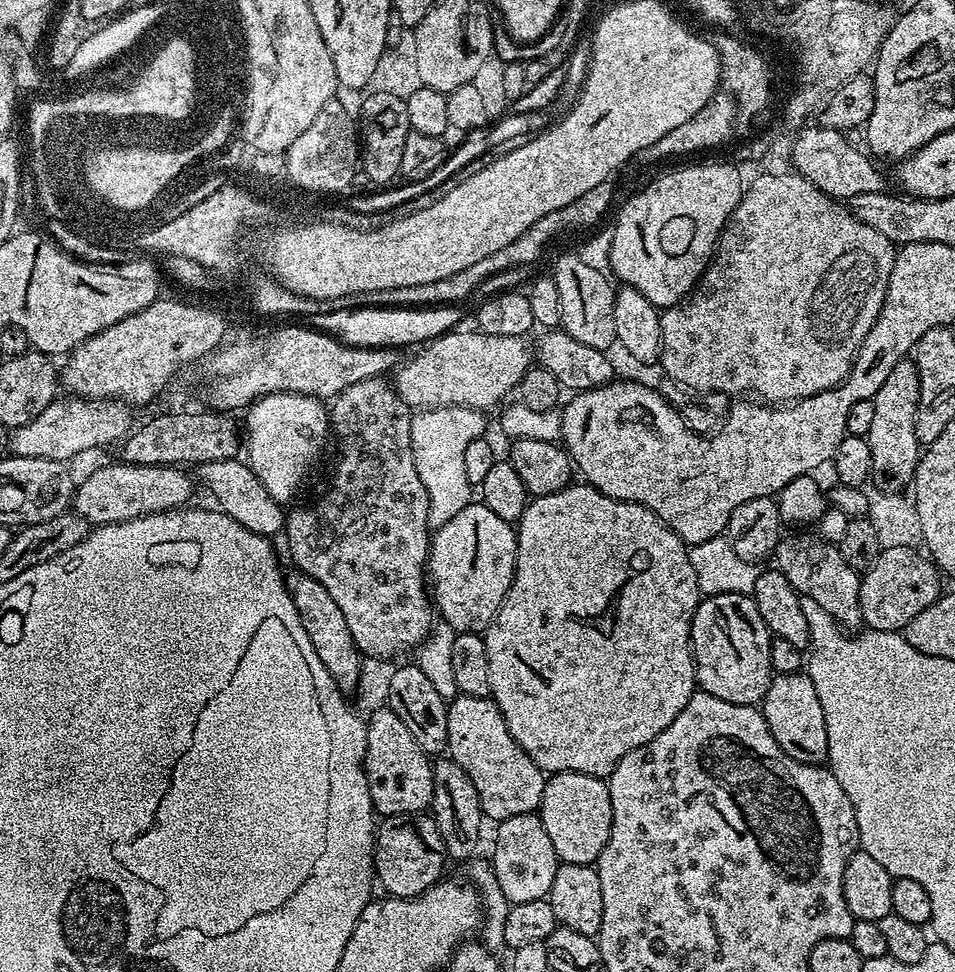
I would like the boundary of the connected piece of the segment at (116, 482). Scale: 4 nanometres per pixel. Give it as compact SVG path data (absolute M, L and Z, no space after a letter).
M125 462L118 464L104 464L96 468L84 481L80 480L75 485L75 492L72 496L71 511L88 521L89 525L99 526L102 524L117 524L134 518L149 516L155 512L165 512L171 508L183 508L189 503L192 496L193 477L188 477L183 467L165 465L136 465Z

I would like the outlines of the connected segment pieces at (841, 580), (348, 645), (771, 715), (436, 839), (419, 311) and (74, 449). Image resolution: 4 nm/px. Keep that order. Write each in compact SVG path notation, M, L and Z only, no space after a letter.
M819 534L812 536L781 535L774 553L775 567L794 586L801 597L809 596L835 618L836 623L848 630L861 627L860 607L858 606L858 590L860 589L861 573L851 568L842 558L839 547L826 542Z
M291 571L284 572L284 585L290 594L290 602L294 602L298 622L302 622L302 630L306 630L306 638L310 638L310 646L314 646L314 654L318 654L318 662L322 662L322 666L341 693L349 694L348 692L354 691L360 684L362 654L357 650L354 638L350 638L346 618L334 603L334 598L322 587L322 582L310 578L310 574L305 572Z
M803 671L773 675L762 701L762 711L766 726L770 726L770 734L774 734L774 742L778 742L790 758L803 764L823 765L827 761L826 714L822 714L822 702L818 702L814 682L810 682Z
M407 812L397 816L386 816L376 829L376 851L374 853L374 876L390 896L420 896L445 875L444 839L435 820L424 812Z
M459 305L430 307L361 307L336 310L326 314L307 315L307 325L316 331L336 337L345 347L390 348L420 346L438 336L453 331L462 318Z
M83 396L57 398L30 422L11 429L11 455L22 458L44 458L71 462L75 456L100 448L103 444L123 441L133 431L133 409L122 400L85 400Z

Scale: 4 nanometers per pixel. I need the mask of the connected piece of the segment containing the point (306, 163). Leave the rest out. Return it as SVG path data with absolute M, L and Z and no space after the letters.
M333 98L326 106L322 106L314 122L310 122L310 126L306 126L306 130L302 130L302 134L298 134L298 138L290 142L287 152L283 153L283 175L288 176L293 189L313 194L347 193L356 176L358 178L358 169L361 167L358 120L353 113L352 116L348 113L346 105L339 104L338 101L339 99Z

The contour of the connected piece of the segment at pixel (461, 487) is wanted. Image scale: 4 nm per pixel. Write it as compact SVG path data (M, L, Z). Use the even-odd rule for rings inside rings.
M462 406L426 408L413 415L410 442L418 478L422 478L422 486L426 486L429 525L445 524L473 499L474 486L466 478L462 454L466 454L470 442L485 435L484 416L483 411Z

